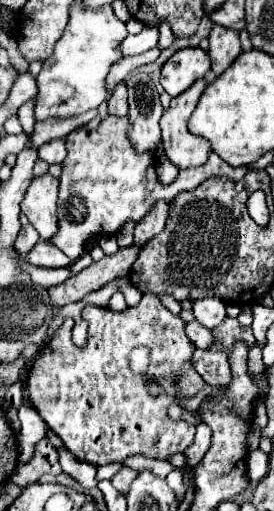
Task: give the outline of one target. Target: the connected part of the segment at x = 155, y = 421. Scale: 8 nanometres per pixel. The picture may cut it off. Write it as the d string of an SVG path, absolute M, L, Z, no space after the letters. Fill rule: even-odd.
M152 293L142 295L136 307L128 307L126 311L120 311L120 313L114 313L108 307L88 305L82 311L82 319L88 323L88 341L84 347L76 347L72 343L74 319L64 319L56 335L44 345L44 349L34 359L28 371L26 385L30 393L30 403L36 407L40 417L64 441L68 451L72 451L80 461L88 461L96 467L122 461L128 455L146 455L146 457L166 459L174 453L182 453L194 441L196 425L190 425L186 421L172 421L166 411L170 403L180 403L182 397L196 395L206 385L204 379L190 365L190 357L196 347L188 341L184 333L186 323L178 315L170 313L160 303L158 295L152 295ZM136 347L148 349L148 367L144 373L136 373L128 363L130 353ZM174 373L180 375L178 383L172 381ZM150 381L162 385L164 391L158 395L152 395L148 391ZM176 387L182 389L182 397L176 395Z

